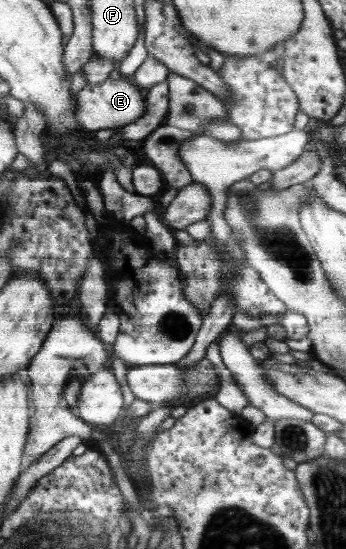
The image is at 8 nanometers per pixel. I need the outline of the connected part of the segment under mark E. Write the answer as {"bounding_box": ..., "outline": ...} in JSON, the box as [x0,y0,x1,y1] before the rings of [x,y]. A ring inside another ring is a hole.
{"bounding_box":[75,76,145,131],"outline":[[[121,76],[114,80],[108,77],[98,85],[87,85],[77,93],[77,109],[75,117],[84,131],[98,131],[106,128],[125,125],[137,119],[145,109],[145,94],[133,80]]]}

